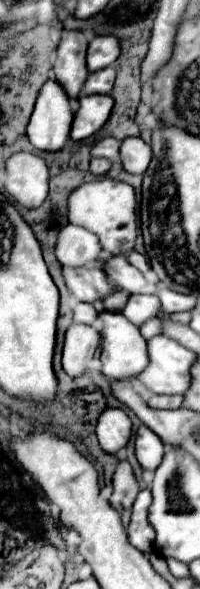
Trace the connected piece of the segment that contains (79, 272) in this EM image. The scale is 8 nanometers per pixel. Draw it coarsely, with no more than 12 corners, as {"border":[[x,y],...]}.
{"border":[[64,267],[68,291],[94,303],[114,291],[96,267]]}

